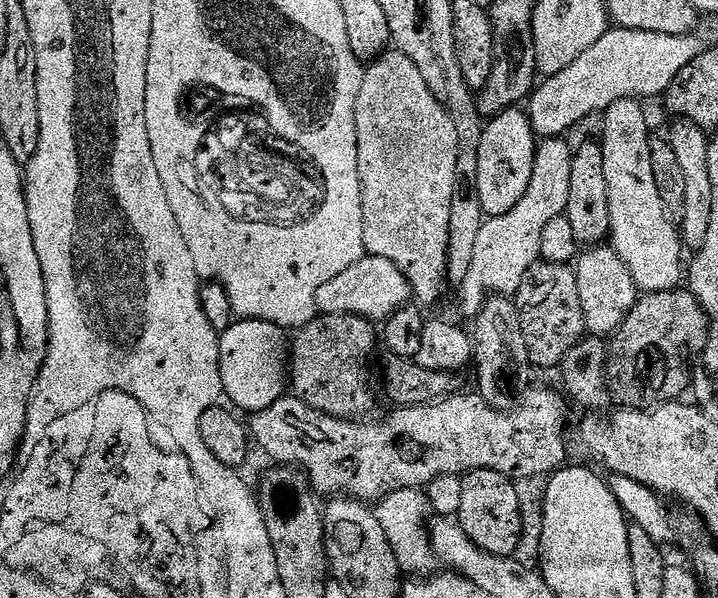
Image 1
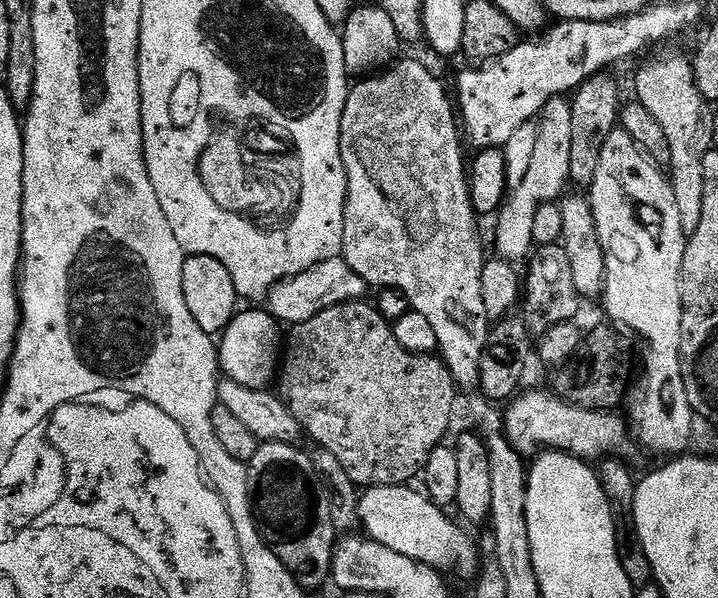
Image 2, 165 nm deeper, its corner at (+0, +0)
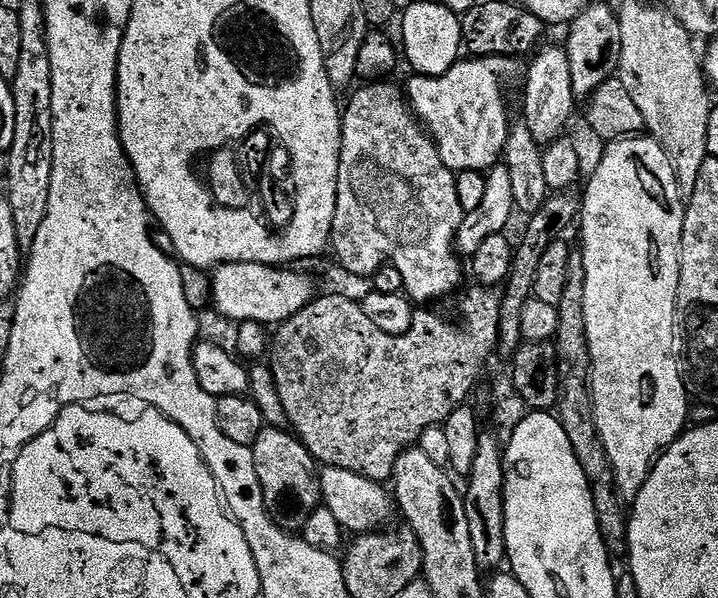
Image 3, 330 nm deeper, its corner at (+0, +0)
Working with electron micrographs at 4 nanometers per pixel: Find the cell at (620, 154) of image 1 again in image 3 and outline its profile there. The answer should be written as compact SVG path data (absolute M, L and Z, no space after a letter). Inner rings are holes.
M639 134L631 138L619 139L609 143L600 160L600 165L592 172L592 181L588 189L582 192L582 219L580 224L580 240L586 266L586 290L584 291L584 309L586 310L586 338L592 370L590 387L592 390L592 405L594 406L594 422L598 426L598 434L602 446L606 450L606 458L610 458L614 472L616 492L625 502L635 501L636 495L642 490L646 478L652 472L652 465L657 456L669 448L680 433L685 431L688 420L688 404L690 397L684 389L680 377L680 356L678 355L678 321L676 319L676 295L678 294L678 278L680 277L680 243L684 229L685 201L680 198L678 178L674 174L674 166L670 166L670 158L666 150L651 135Z

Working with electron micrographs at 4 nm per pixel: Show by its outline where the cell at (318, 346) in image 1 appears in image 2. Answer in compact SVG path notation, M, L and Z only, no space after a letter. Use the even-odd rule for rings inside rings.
M364 300L330 306L289 332L278 373L278 395L298 418L301 429L307 435L309 432L319 447L334 454L342 470L361 489L411 485L412 479L423 473L426 458L445 443L444 435L456 412L458 389L444 361L436 354L414 354L398 346L392 324Z

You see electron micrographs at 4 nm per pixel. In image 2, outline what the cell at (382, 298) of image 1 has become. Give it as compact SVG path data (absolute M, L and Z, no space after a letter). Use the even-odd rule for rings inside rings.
M337 258L318 262L310 266L310 270L277 284L266 297L266 308L281 325L295 326L302 322L310 322L314 314L322 314L322 310L330 310L330 306L338 306L351 300L364 300L364 291L369 291L369 288L370 285L358 274L354 274L354 270L350 270L344 259Z

